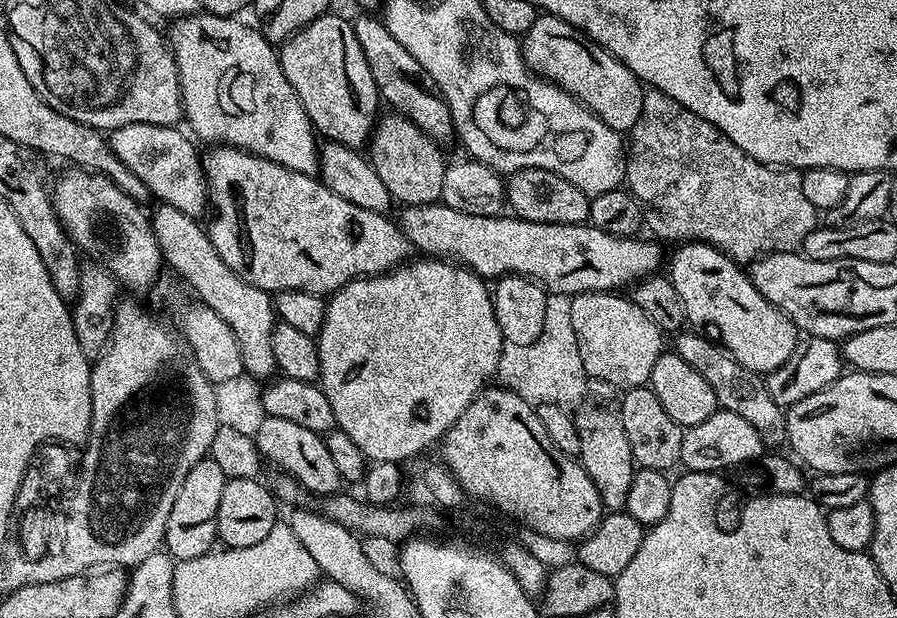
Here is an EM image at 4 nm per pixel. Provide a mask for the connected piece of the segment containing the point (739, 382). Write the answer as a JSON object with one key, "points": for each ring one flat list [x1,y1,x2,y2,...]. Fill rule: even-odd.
{"points":[[681,331,675,337,677,340,674,351,682,358,682,362,690,362,694,370,698,370,698,374,702,374,706,382,710,382,716,403,721,409,746,418,746,421,750,422,761,436,765,449,779,449,779,444,783,445,788,435,788,418,785,409,780,408,778,402,774,402,774,398,770,398,770,390,765,377,761,373,742,366,742,362,734,359,728,349,717,343,715,339,707,340,696,332,699,331]]}

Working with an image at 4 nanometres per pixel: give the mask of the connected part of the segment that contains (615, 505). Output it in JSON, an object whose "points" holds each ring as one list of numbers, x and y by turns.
{"points":[[587,404,577,407,574,412,580,447,578,459,586,474,590,474,590,482,594,482,605,509,620,510,626,502,626,494,630,494,630,482,638,465,630,454,630,442,626,439,626,430,622,430,619,415,613,409,611,412,596,404]]}

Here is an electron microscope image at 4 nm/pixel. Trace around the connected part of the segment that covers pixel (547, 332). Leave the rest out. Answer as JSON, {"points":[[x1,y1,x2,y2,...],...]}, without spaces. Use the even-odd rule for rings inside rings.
{"points":[[549,295,546,302,546,322,538,342,527,345,524,361,516,380,523,400,535,406,538,404,563,404,576,406,585,399,590,377,582,364,582,350,578,350,578,334,574,334,574,317,570,314,571,296]]}

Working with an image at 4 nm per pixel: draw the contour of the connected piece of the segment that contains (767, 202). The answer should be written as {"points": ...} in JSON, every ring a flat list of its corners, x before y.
{"points":[[648,88,645,91,644,97,642,98,642,114,627,137,624,174,626,177,627,191,631,192,640,201,644,209,644,224,646,228,649,228,653,232,653,234,651,233,653,237,661,236,661,238,656,237,661,241,676,240,675,242,713,244,715,248,719,248,731,260,737,262,759,260,760,257,769,256,772,252,797,251,803,245,806,234,810,234,818,227,818,220,816,220,818,210,814,206,810,206,810,202,806,198,806,193,802,191,802,175,797,169,782,168,779,166,772,167,758,162,754,158,750,158,750,154,746,154,738,146,734,146,734,142,730,142,730,138,726,138,726,134,722,130,718,130,718,126,706,122,706,118,698,118,698,114,686,110,686,106,674,102,674,98,662,94,656,88]]}

